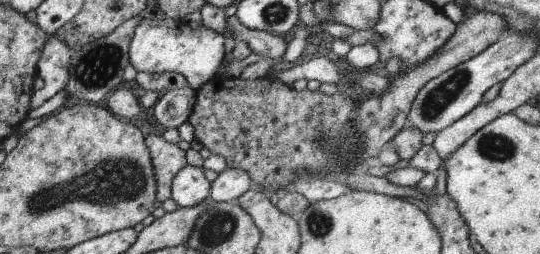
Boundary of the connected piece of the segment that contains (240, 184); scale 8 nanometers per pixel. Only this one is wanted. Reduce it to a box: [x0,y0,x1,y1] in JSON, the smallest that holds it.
[208,167,250,202]

